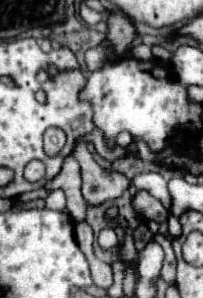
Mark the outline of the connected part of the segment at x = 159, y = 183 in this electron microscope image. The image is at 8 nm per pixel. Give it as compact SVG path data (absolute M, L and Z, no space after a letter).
M141 173L133 177L133 185L137 189L145 189L149 191L153 197L157 197L165 207L169 207L169 191L167 191L167 181L161 173Z

